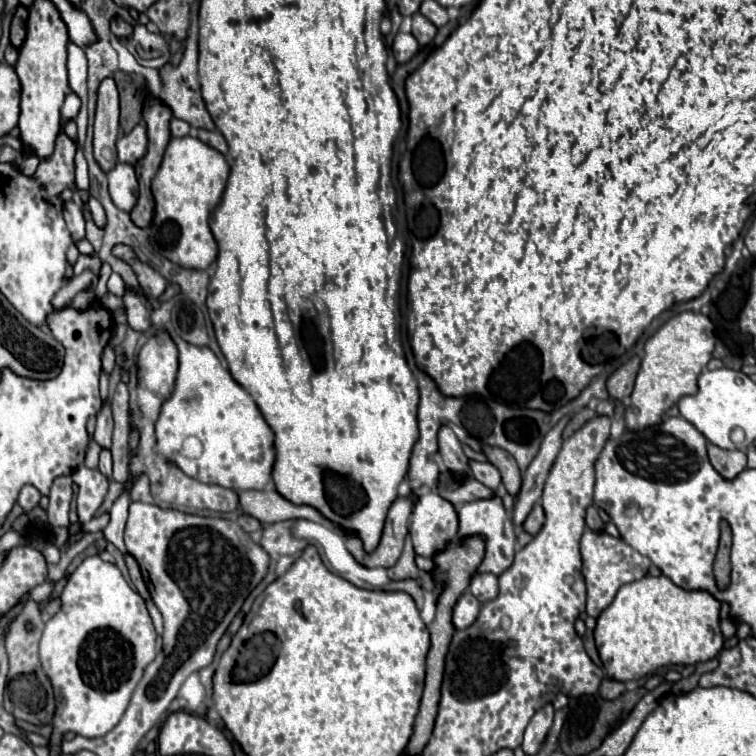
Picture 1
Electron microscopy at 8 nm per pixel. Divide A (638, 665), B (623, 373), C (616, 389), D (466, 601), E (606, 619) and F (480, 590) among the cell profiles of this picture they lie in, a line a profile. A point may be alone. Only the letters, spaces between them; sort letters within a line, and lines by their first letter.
A E
B C
D
F

